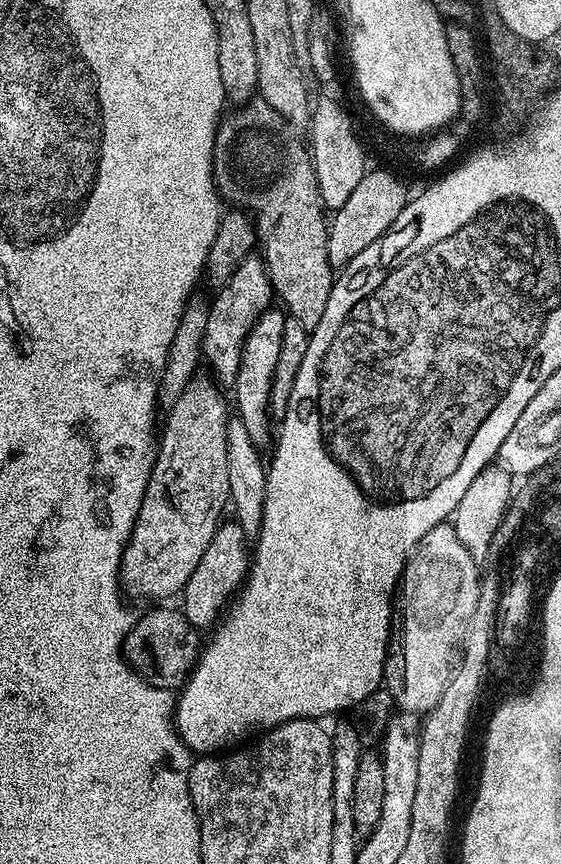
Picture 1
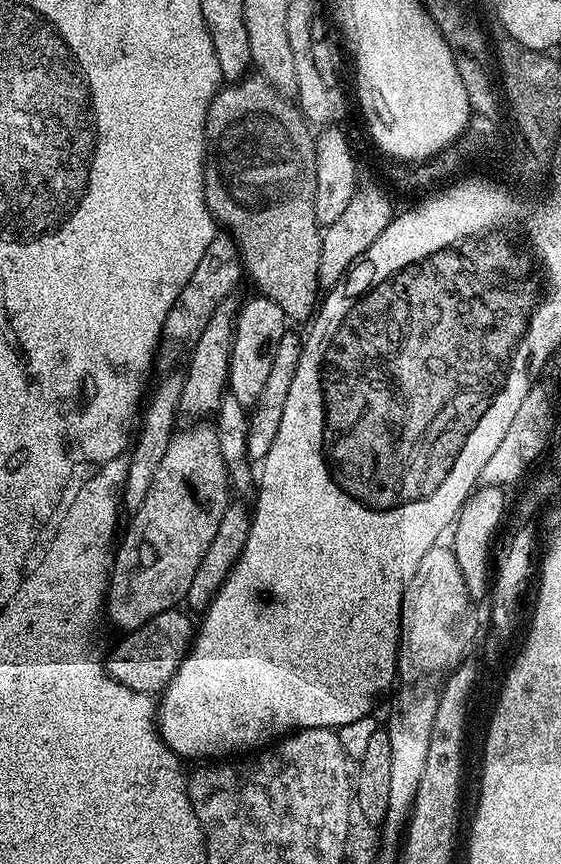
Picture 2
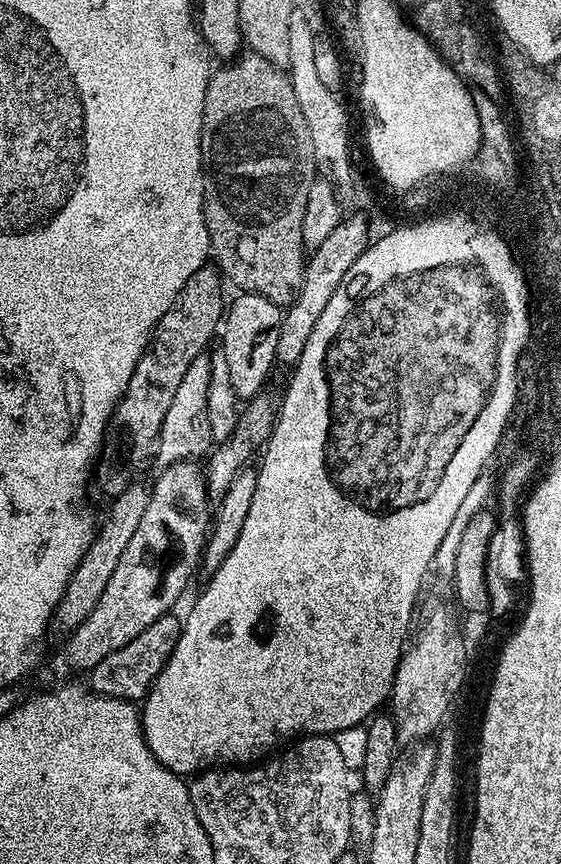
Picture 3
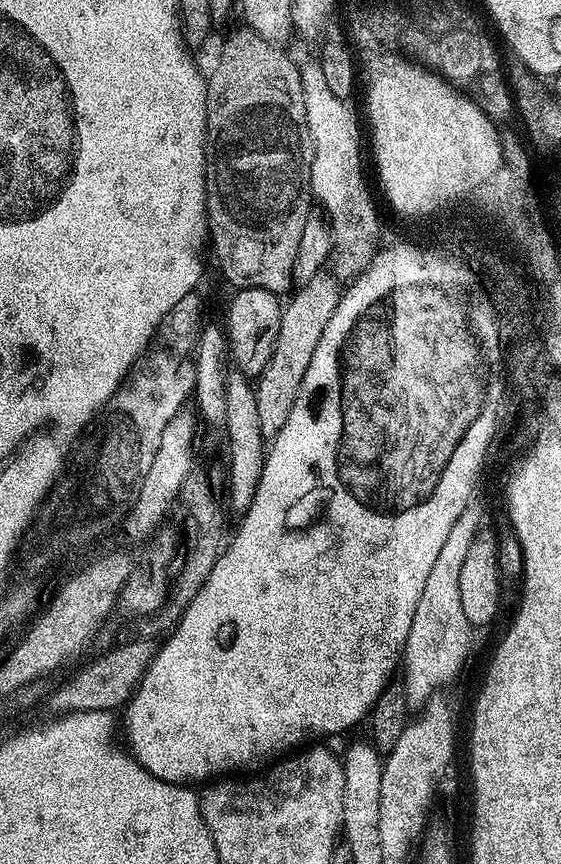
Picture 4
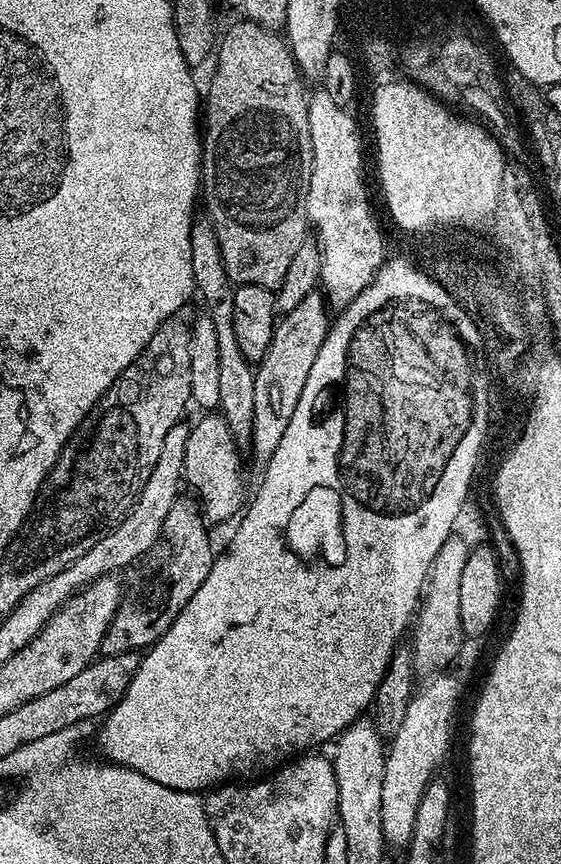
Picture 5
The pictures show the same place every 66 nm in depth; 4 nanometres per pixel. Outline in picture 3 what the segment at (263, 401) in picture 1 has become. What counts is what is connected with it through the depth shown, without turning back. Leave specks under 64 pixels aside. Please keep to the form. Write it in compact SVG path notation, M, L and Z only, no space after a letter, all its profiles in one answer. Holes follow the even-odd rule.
M245 292L227 305L222 317L222 335L219 347L226 354L226 366L230 369L230 382L234 385L237 401L247 402L265 391L272 364L277 363L278 334L282 319L281 305L270 302L258 294Z

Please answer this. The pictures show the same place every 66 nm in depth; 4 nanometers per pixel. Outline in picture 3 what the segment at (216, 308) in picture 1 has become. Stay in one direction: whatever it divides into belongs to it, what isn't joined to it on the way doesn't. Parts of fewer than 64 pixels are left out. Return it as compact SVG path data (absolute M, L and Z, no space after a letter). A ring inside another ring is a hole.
M207 355L194 358L190 362L190 370L182 377L178 391L170 402L170 410L166 410L166 418L162 418L160 439L154 448L154 461L157 469L170 469L173 465L191 461L194 457L203 457L213 447L210 434L210 418L206 414L206 394L210 394L211 359Z

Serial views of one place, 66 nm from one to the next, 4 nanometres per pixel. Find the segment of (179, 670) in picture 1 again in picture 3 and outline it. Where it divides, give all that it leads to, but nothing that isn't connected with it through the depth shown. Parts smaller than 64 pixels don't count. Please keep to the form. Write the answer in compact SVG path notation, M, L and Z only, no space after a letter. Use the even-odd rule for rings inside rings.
M179 615L163 616L158 618L158 622L154 622L154 626L142 630L138 638L130 638L130 642L126 642L126 646L121 646L119 650L114 650L114 654L106 654L106 658L102 658L102 662L98 662L98 666L91 669L91 691L97 692L99 696L113 696L129 702L143 701L158 674L166 666L170 654L174 654L181 627L182 620Z

